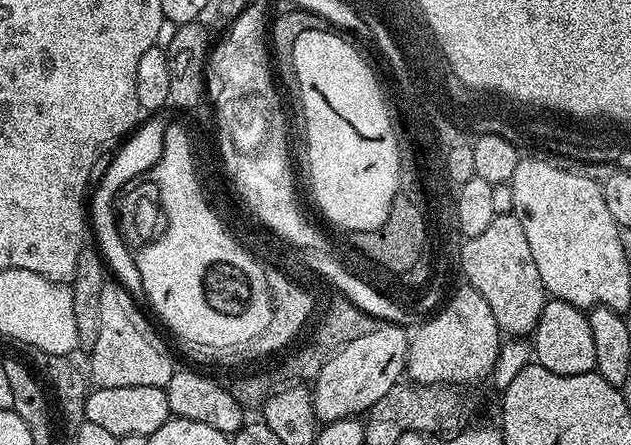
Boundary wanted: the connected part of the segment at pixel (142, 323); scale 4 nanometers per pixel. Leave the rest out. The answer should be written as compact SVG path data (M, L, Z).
M107 281L100 292L100 333L96 345L89 348L88 375L98 387L124 389L124 385L156 385L166 387L174 376L176 364L158 336L159 328L150 324L151 316L142 315L139 300L130 296L117 281Z

